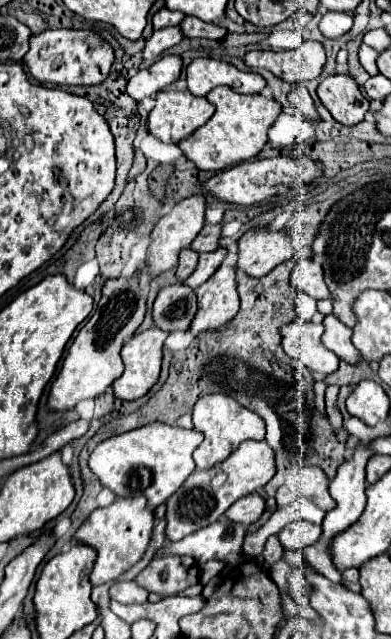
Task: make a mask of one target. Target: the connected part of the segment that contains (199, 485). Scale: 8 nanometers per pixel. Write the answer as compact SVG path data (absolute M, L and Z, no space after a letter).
M245 440L223 464L211 466L209 470L195 470L185 484L167 500L167 526L165 526L165 538L167 542L177 542L185 538L187 534L209 526L221 518L221 514L241 496L253 494L259 488L263 488L275 474L275 454L271 446L261 440Z

